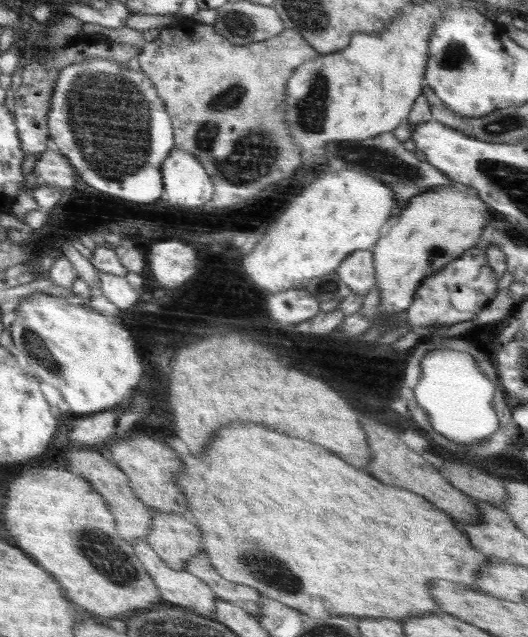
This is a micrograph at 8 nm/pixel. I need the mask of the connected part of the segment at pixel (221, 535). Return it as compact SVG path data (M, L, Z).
M247 423L247 425L227 427L227 429L219 431L219 437L209 445L205 455L207 457L199 459L197 455L191 455L191 453L179 454L179 458L183 460L183 470L177 473L177 481L175 481L175 486L181 488L183 494L187 496L189 512L186 515L197 525L199 533L201 533L201 542L203 542L201 555L206 555L211 560L211 566L223 579L248 585L261 592L263 596L288 605L312 618L329 617L329 615L353 615L359 619L385 617L385 619L399 621L405 617L437 615L442 609L439 609L439 605L433 601L433 597L427 589L427 585L431 581L447 579L447 581L477 589L475 579L477 579L479 571L490 563L489 557L471 545L467 534L455 527L454 520L422 495L399 487L387 487L387 485L379 483L377 479L369 477L367 473L361 473L355 467L347 465L343 459L335 457L333 453L325 451L319 445L307 443L303 439L293 439L293 437L281 435L277 431Z

